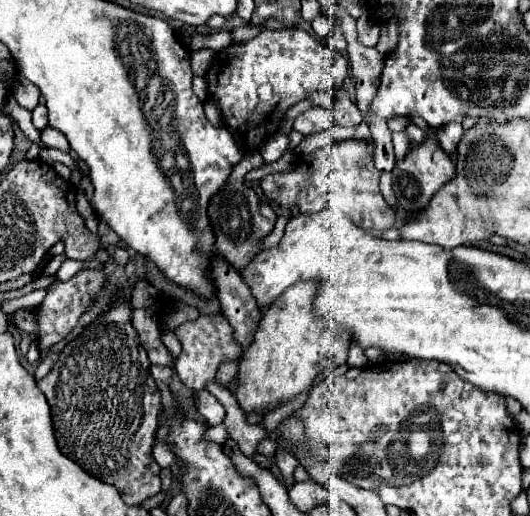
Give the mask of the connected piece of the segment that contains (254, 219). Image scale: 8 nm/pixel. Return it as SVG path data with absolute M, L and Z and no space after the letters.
M257 153L245 155L243 161L233 167L227 183L211 197L209 207L207 207L209 223L215 233L215 249L239 271L253 259L253 255L257 253L259 241L271 233L271 229L275 227L275 219L277 219L271 205L263 203L261 197L251 187L245 185L245 173L261 165L263 161Z

